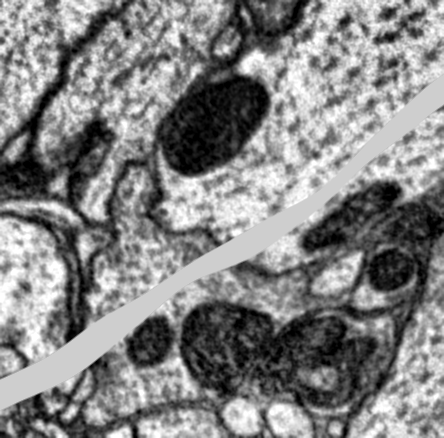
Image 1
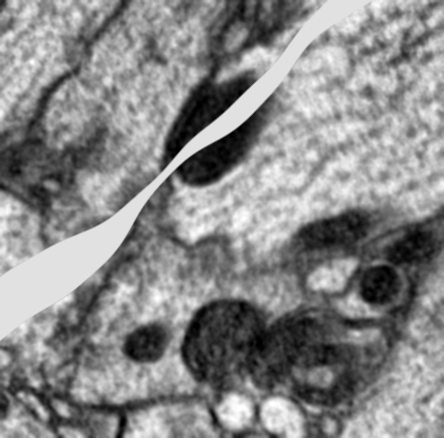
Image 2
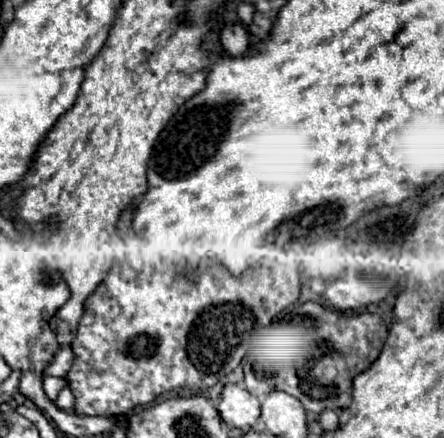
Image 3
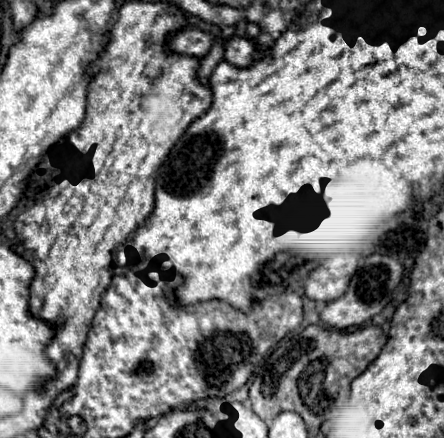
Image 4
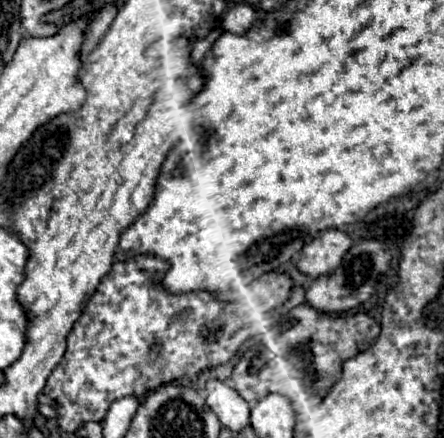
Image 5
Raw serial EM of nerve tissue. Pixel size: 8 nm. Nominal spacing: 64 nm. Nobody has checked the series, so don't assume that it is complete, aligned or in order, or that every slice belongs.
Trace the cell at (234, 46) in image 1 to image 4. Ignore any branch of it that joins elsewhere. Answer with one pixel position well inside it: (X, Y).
(238, 52)

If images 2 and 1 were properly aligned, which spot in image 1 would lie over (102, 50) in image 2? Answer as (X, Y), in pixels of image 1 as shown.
(101, 55)

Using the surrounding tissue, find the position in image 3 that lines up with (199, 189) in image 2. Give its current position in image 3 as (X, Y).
(178, 185)

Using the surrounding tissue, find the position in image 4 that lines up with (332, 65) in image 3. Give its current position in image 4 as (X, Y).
(331, 84)

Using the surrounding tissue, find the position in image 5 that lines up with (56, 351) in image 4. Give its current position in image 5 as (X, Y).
(48, 332)

